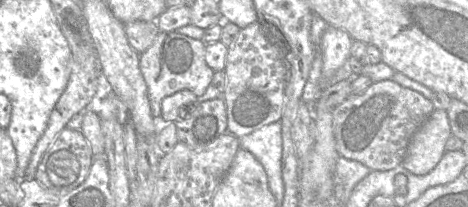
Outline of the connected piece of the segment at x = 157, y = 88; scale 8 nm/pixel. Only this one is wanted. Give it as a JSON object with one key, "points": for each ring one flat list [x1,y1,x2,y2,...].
{"points":[[159,31,152,45,140,54,139,66,148,88,151,113,160,118,161,102,166,96,182,89,192,91,197,97,211,85,214,72,205,61,206,44,175,31]]}

